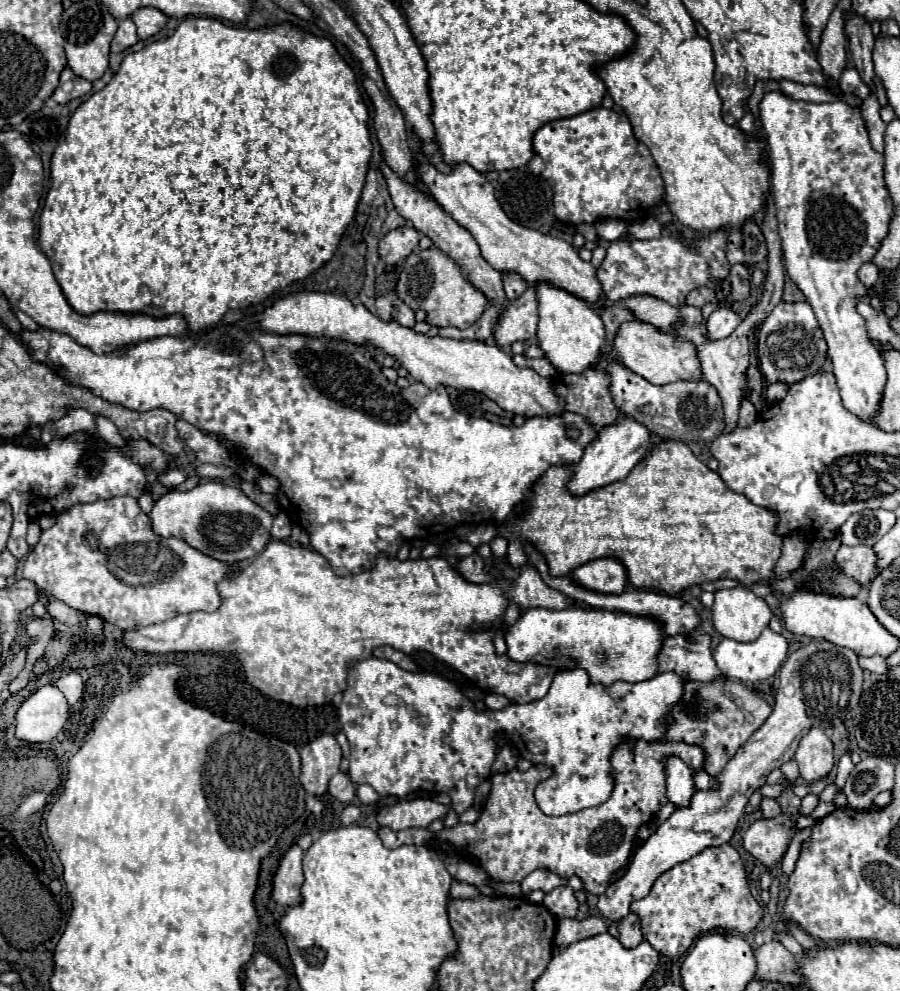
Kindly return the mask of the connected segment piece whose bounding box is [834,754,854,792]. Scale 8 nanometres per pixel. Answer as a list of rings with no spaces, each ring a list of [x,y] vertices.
[[[844,754],[842,758],[840,758],[840,762],[838,762],[838,774],[836,774],[836,788],[838,788],[838,792],[842,792],[842,786],[844,786],[844,782],[846,782],[846,778],[848,778],[848,774],[854,770],[854,762],[850,760],[850,756],[848,754]]]

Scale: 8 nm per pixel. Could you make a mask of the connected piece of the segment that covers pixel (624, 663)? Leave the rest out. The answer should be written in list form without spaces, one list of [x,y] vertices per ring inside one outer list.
[[[572,606],[566,610],[546,610],[546,608],[530,608],[526,610],[514,626],[506,630],[506,644],[508,644],[508,656],[516,662],[538,662],[546,666],[556,666],[558,670],[564,668],[576,668],[582,666],[588,670],[592,682],[612,684],[616,680],[626,682],[640,682],[650,680],[656,676],[658,666],[658,650],[662,646],[664,632],[662,626],[656,624],[652,618],[638,618],[624,612],[608,612],[598,608],[584,608],[584,606]]]

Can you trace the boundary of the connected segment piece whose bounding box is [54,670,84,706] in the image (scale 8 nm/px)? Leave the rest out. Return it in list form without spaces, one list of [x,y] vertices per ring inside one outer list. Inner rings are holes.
[[[68,672],[68,674],[64,674],[64,676],[60,676],[56,682],[54,682],[62,692],[64,692],[64,696],[66,696],[66,700],[68,700],[68,704],[72,706],[72,704],[76,704],[78,700],[80,700],[80,696],[82,696],[82,692],[84,692],[84,682],[82,682],[82,676],[78,674],[78,672]]]

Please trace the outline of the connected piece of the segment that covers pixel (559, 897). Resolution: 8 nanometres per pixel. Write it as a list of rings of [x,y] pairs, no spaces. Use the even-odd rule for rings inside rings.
[[[558,886],[544,896],[542,902],[556,918],[574,918],[578,912],[578,900],[572,886]]]

